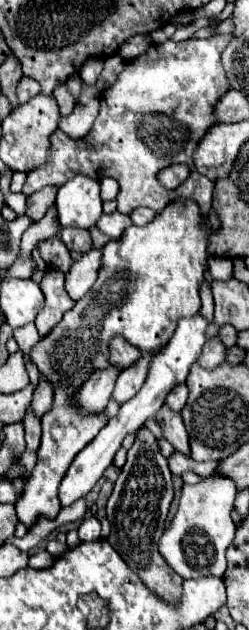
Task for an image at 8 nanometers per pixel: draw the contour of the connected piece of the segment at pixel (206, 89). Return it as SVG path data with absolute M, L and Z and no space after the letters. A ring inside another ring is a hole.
M230 34L212 36L206 40L184 40L184 42L166 40L162 44L152 44L142 56L128 60L124 66L124 72L120 72L120 76L116 78L116 84L112 84L112 90L108 88L108 92L100 94L100 112L88 136L74 140L66 136L64 132L54 132L52 148L50 148L50 162L38 170L28 172L22 194L30 196L44 186L60 188L72 176L76 176L76 172L84 172L84 176L92 176L98 182L102 178L114 178L120 184L116 202L118 202L118 212L122 214L130 214L134 208L140 208L140 206L160 212L164 210L164 206L168 206L168 202L176 198L192 198L200 204L202 216L208 216L208 210L212 204L214 182L206 180L194 170L192 152L196 150L204 132L214 124L216 100L220 100L224 92L228 92L228 82L224 76L220 54L228 46L230 40L232 40ZM172 164L186 164L188 168L192 168L192 180L182 182L176 190L168 190L156 180L156 172Z

